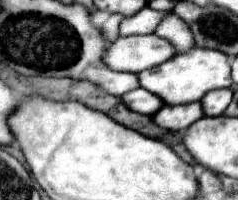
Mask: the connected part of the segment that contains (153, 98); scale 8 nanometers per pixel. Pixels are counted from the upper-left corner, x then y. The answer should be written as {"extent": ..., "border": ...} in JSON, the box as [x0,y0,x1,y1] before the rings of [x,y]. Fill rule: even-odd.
{"extent":[121,87,163,115],"border":[[[141,87],[139,89],[133,89],[131,93],[125,93],[121,97],[121,101],[129,109],[135,109],[135,113],[143,113],[143,115],[153,115],[153,113],[157,113],[163,107],[163,101],[157,95],[145,91]]]}

